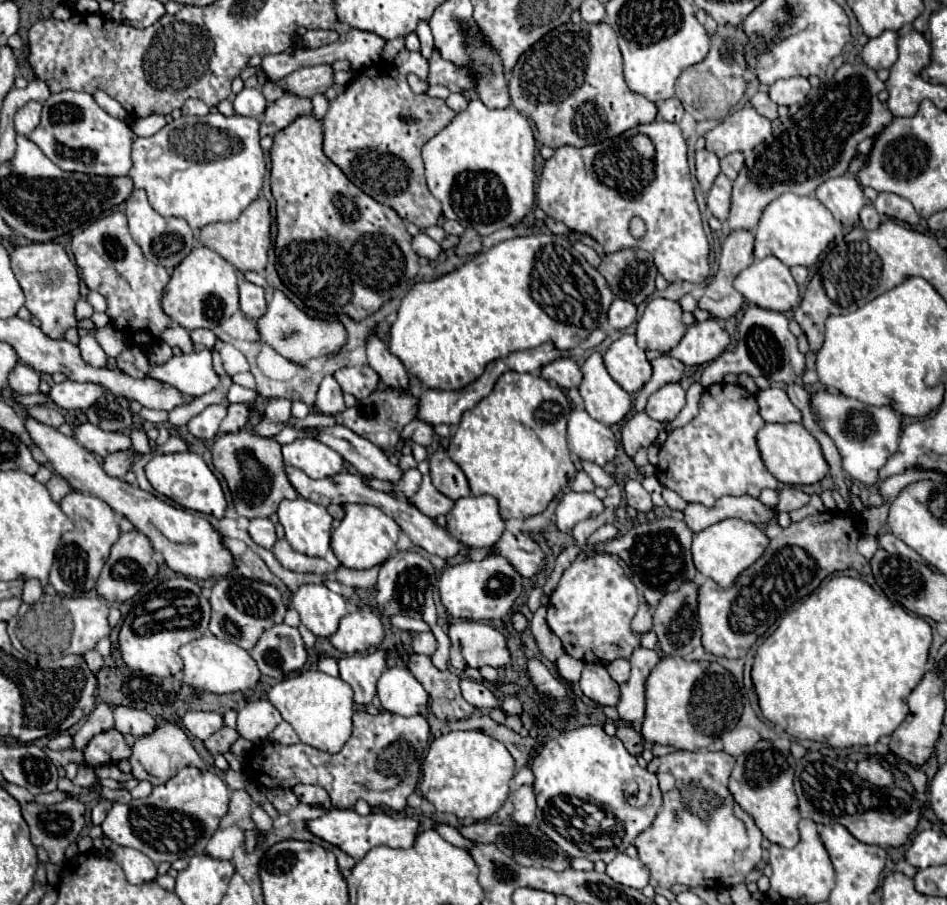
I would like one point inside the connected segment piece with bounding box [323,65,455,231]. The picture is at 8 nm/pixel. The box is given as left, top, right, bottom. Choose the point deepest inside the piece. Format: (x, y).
(374, 131)

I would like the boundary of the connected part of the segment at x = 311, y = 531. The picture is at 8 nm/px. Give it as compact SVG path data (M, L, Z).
M303 497L293 501L283 499L279 505L279 523L285 527L289 545L305 555L325 557L331 549L331 515L323 505Z

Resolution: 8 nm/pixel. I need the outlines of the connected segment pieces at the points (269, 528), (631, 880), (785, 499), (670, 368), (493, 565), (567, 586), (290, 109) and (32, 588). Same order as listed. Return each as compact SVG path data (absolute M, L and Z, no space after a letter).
M251 519L249 535L257 545L261 545L265 549L271 549L273 543L277 541L275 525L271 523L271 519Z
M619 853L607 865L607 875L615 883L621 883L633 889L643 889L649 883L649 869L637 857L629 857L627 853Z
M785 485L779 491L779 503L777 503L777 511L793 511L793 509L801 509L805 503L809 503L809 495L805 491L801 491L799 487L793 485Z
M673 357L653 359L653 361L651 361L651 367L653 367L653 377L651 377L649 383L639 391L637 399L633 401L633 409L635 409L635 411L643 411L643 409L645 409L645 403L647 403L647 397L649 397L653 391L657 391L661 385L673 383L673 381L681 381L683 375L689 373L689 367L683 365L683 361L673 359Z
M499 555L485 557L483 561L467 561L459 565L447 565L439 577L439 595L445 609L459 619L491 621L505 617L515 599L521 595L521 575Z
M583 549L563 573L559 587L551 595L551 603L547 605L547 623L571 657L607 665L617 657L627 659L631 651L639 647L641 637L631 631L631 619L637 609L639 595L623 567L607 553Z
M285 93L281 99L267 105L267 109L261 117L259 133L273 137L277 131L287 127L293 119L297 119L299 115L311 113L311 111L313 111L313 107L311 107L309 99L301 99L297 95Z
M35 579L25 581L23 595L21 595L21 601L23 601L23 603L35 603L35 601L37 601L41 595L43 595L43 589L41 589L39 581L35 581Z

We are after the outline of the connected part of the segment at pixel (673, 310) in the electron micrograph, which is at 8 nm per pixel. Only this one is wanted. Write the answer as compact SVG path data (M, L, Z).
M665 297L651 299L647 303L647 307L645 307L645 311L643 311L643 317L637 321L637 345L641 349L645 349L645 351L647 349L657 349L661 353L673 349L681 341L681 337L685 333L681 313L683 313L683 309L681 309L681 305L677 301L671 301L671 299L665 299Z

